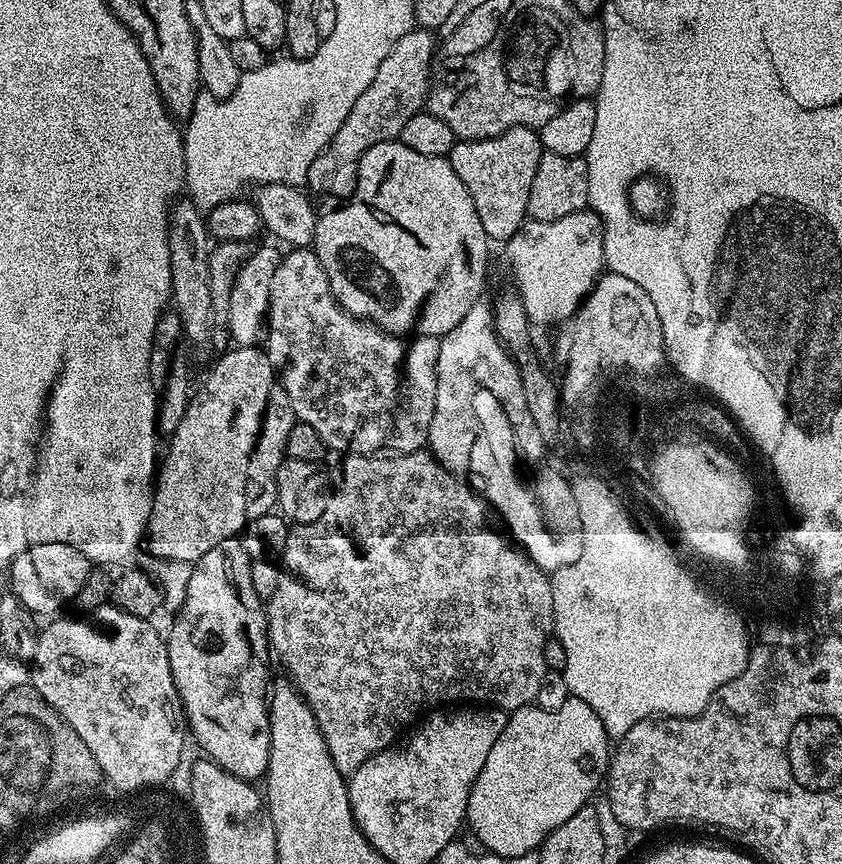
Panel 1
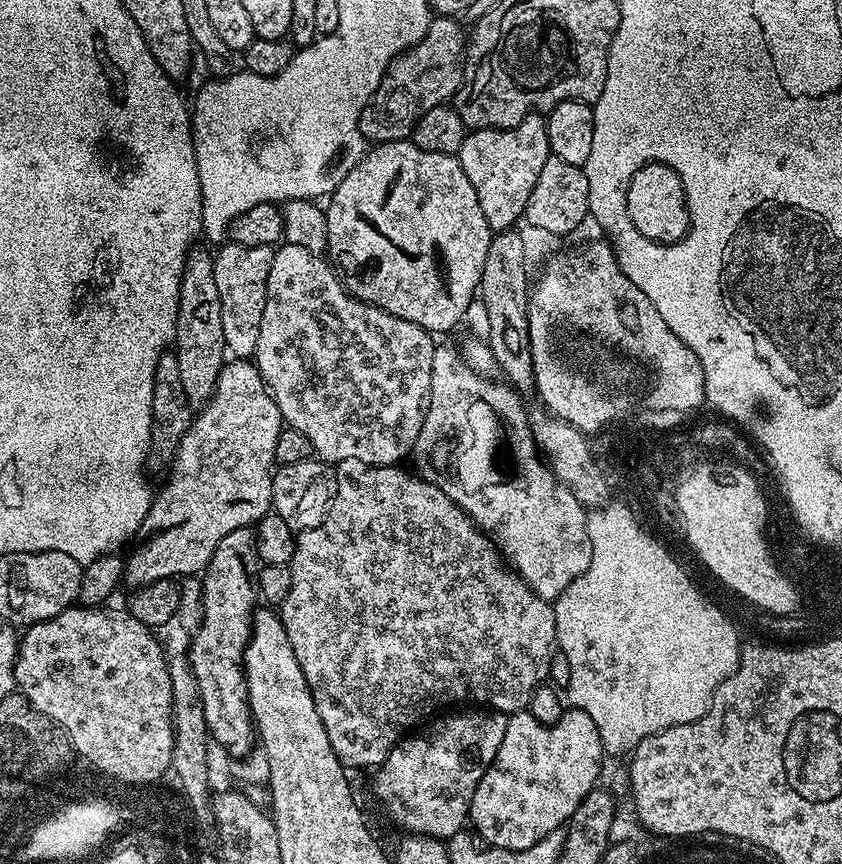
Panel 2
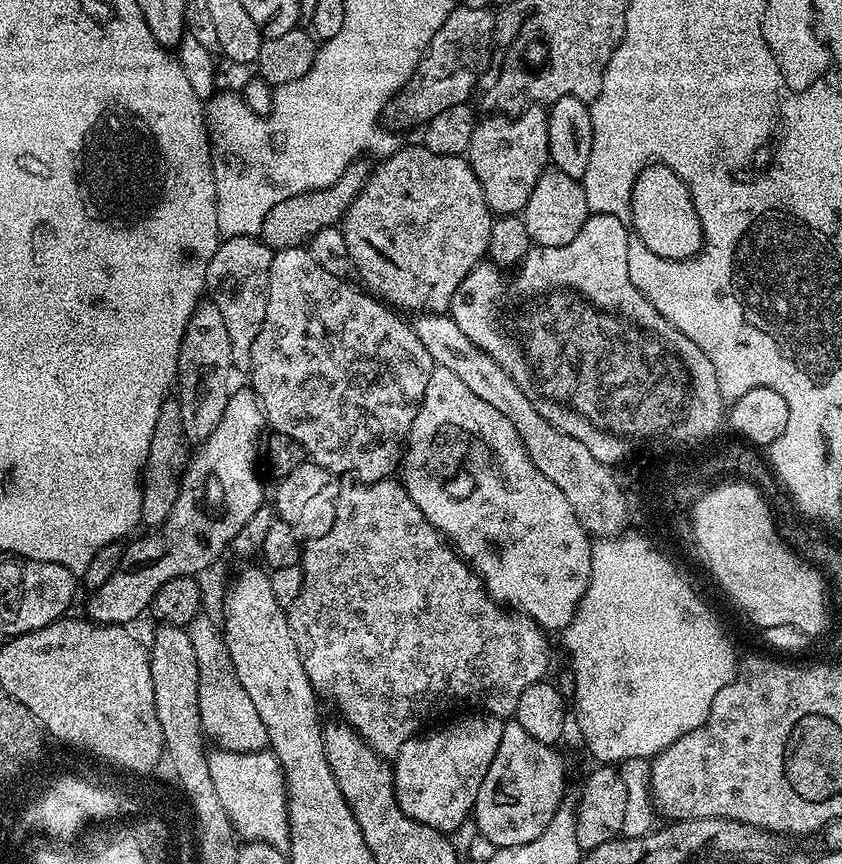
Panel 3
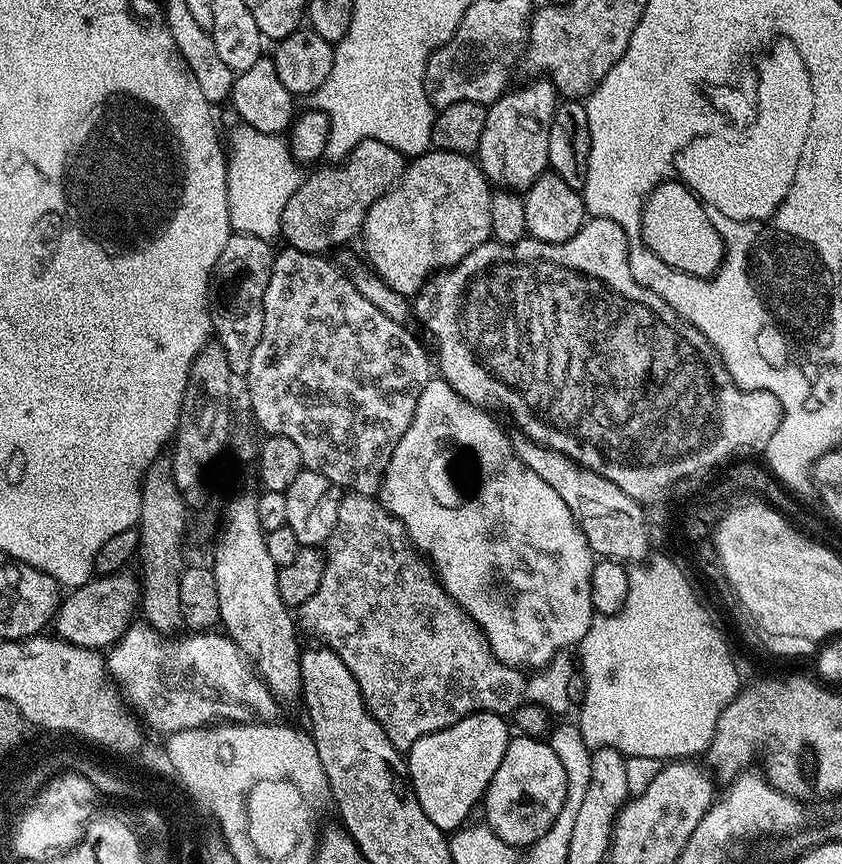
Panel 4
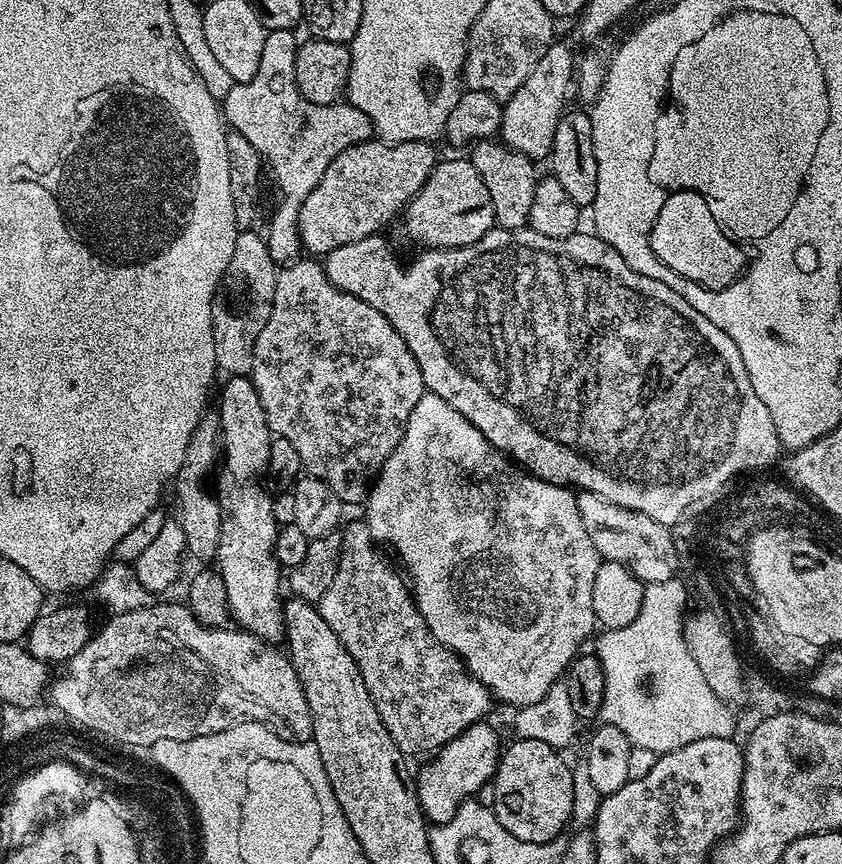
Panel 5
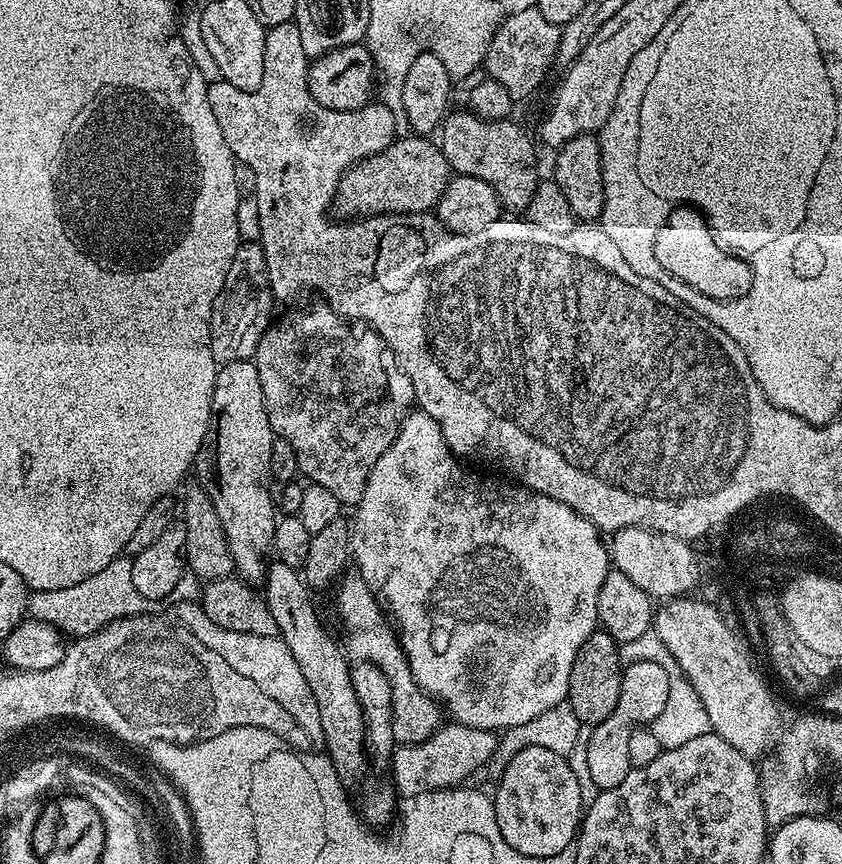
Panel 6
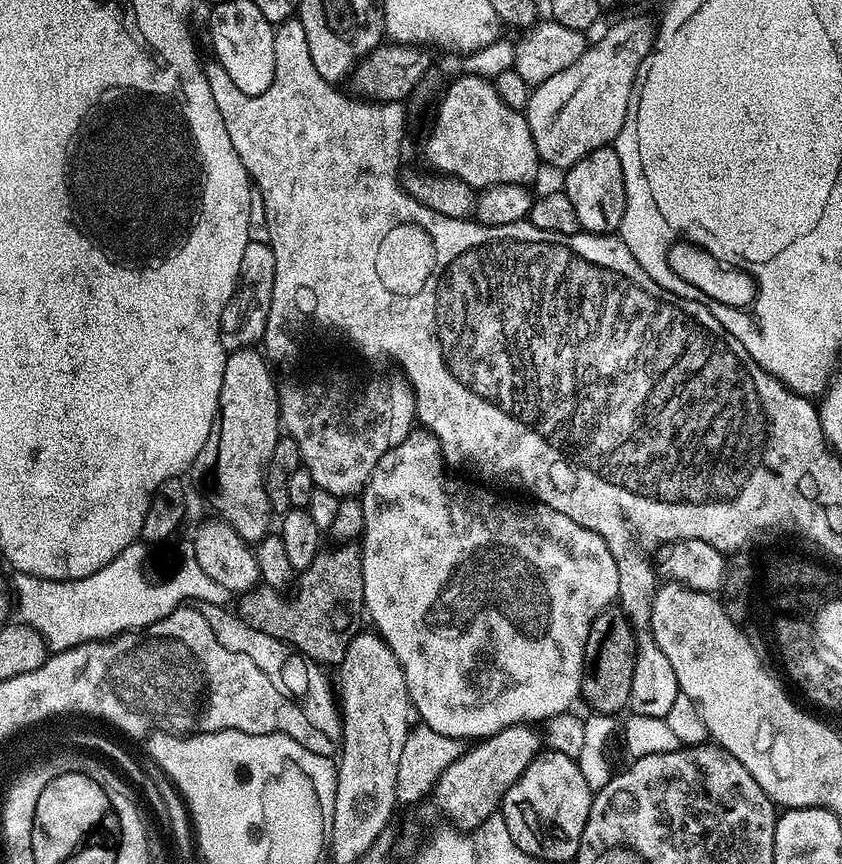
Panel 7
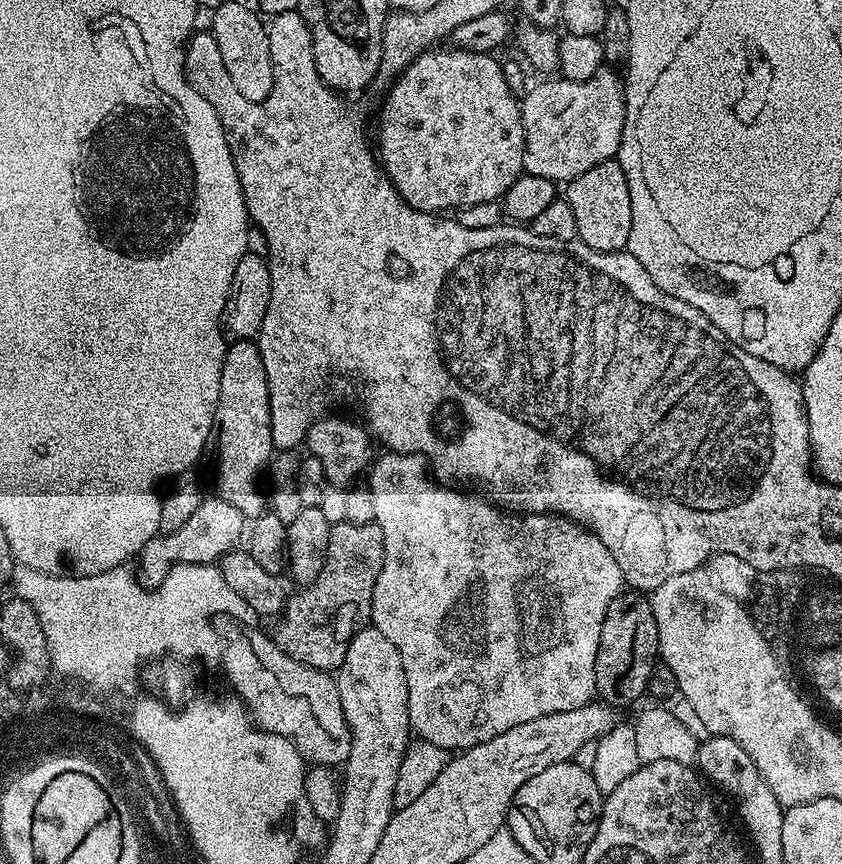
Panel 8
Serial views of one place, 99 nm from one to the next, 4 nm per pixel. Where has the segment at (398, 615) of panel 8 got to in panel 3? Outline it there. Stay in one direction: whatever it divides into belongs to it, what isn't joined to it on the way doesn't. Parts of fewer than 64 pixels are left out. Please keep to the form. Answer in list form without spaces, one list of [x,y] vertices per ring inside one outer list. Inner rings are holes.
[[[433,367],[430,374],[430,386],[426,386],[424,401],[420,403],[420,409],[414,418],[414,426],[410,430],[408,442],[404,449],[403,472],[402,483],[410,494],[414,506],[418,506],[420,513],[439,532],[443,532],[445,537],[454,545],[455,551],[468,561],[476,575],[483,580],[484,587],[492,595],[493,600],[504,606],[517,604],[520,607],[517,609],[523,615],[529,616],[535,624],[540,625],[545,630],[551,630],[551,628],[563,630],[572,621],[576,607],[580,605],[584,591],[588,588],[588,579],[592,573],[593,541],[578,522],[570,502],[566,502],[566,494],[562,494],[562,490],[558,490],[558,486],[554,486],[554,482],[550,482],[550,478],[546,478],[546,474],[542,474],[542,470],[538,470],[538,466],[534,466],[530,454],[526,454],[526,446],[522,446],[522,438],[518,438],[518,430],[514,430],[510,418],[506,418],[506,414],[502,414],[494,406],[490,406],[490,402],[484,402],[482,398],[478,398],[478,394],[474,394],[474,390],[470,390],[470,386],[466,386],[466,382],[462,382],[462,378],[458,378],[458,374],[454,374],[454,370]]]

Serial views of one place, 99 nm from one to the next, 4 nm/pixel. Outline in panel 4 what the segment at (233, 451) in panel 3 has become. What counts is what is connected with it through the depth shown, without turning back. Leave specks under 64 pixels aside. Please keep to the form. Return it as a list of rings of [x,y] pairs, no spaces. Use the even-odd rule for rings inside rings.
[[[129,574],[97,575],[82,586],[71,589],[61,599],[54,617],[54,632],[60,639],[74,646],[107,650],[117,644],[138,612],[141,603],[141,585]]]

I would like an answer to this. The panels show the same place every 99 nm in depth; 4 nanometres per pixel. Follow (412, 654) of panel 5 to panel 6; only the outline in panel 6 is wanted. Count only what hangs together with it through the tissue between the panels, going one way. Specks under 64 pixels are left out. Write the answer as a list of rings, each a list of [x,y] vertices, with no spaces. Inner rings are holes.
[[[359,574],[345,575],[339,581],[338,587],[340,589],[336,592],[336,612],[344,623],[345,634],[348,635],[347,655],[353,661],[378,666],[378,670],[386,674],[386,682],[390,682],[393,741],[397,745],[426,742],[441,728],[441,705],[429,696],[416,680],[408,665],[404,647],[400,645],[397,629],[372,587]]]

